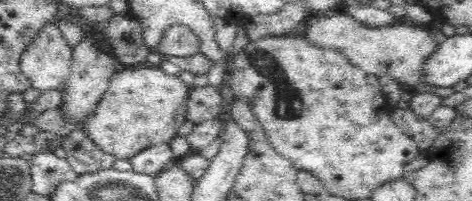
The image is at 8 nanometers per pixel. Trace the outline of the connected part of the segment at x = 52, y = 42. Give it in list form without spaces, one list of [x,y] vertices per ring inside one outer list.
[[[46,23],[26,47],[20,71],[42,93],[61,88],[71,74],[73,48],[55,25]]]

